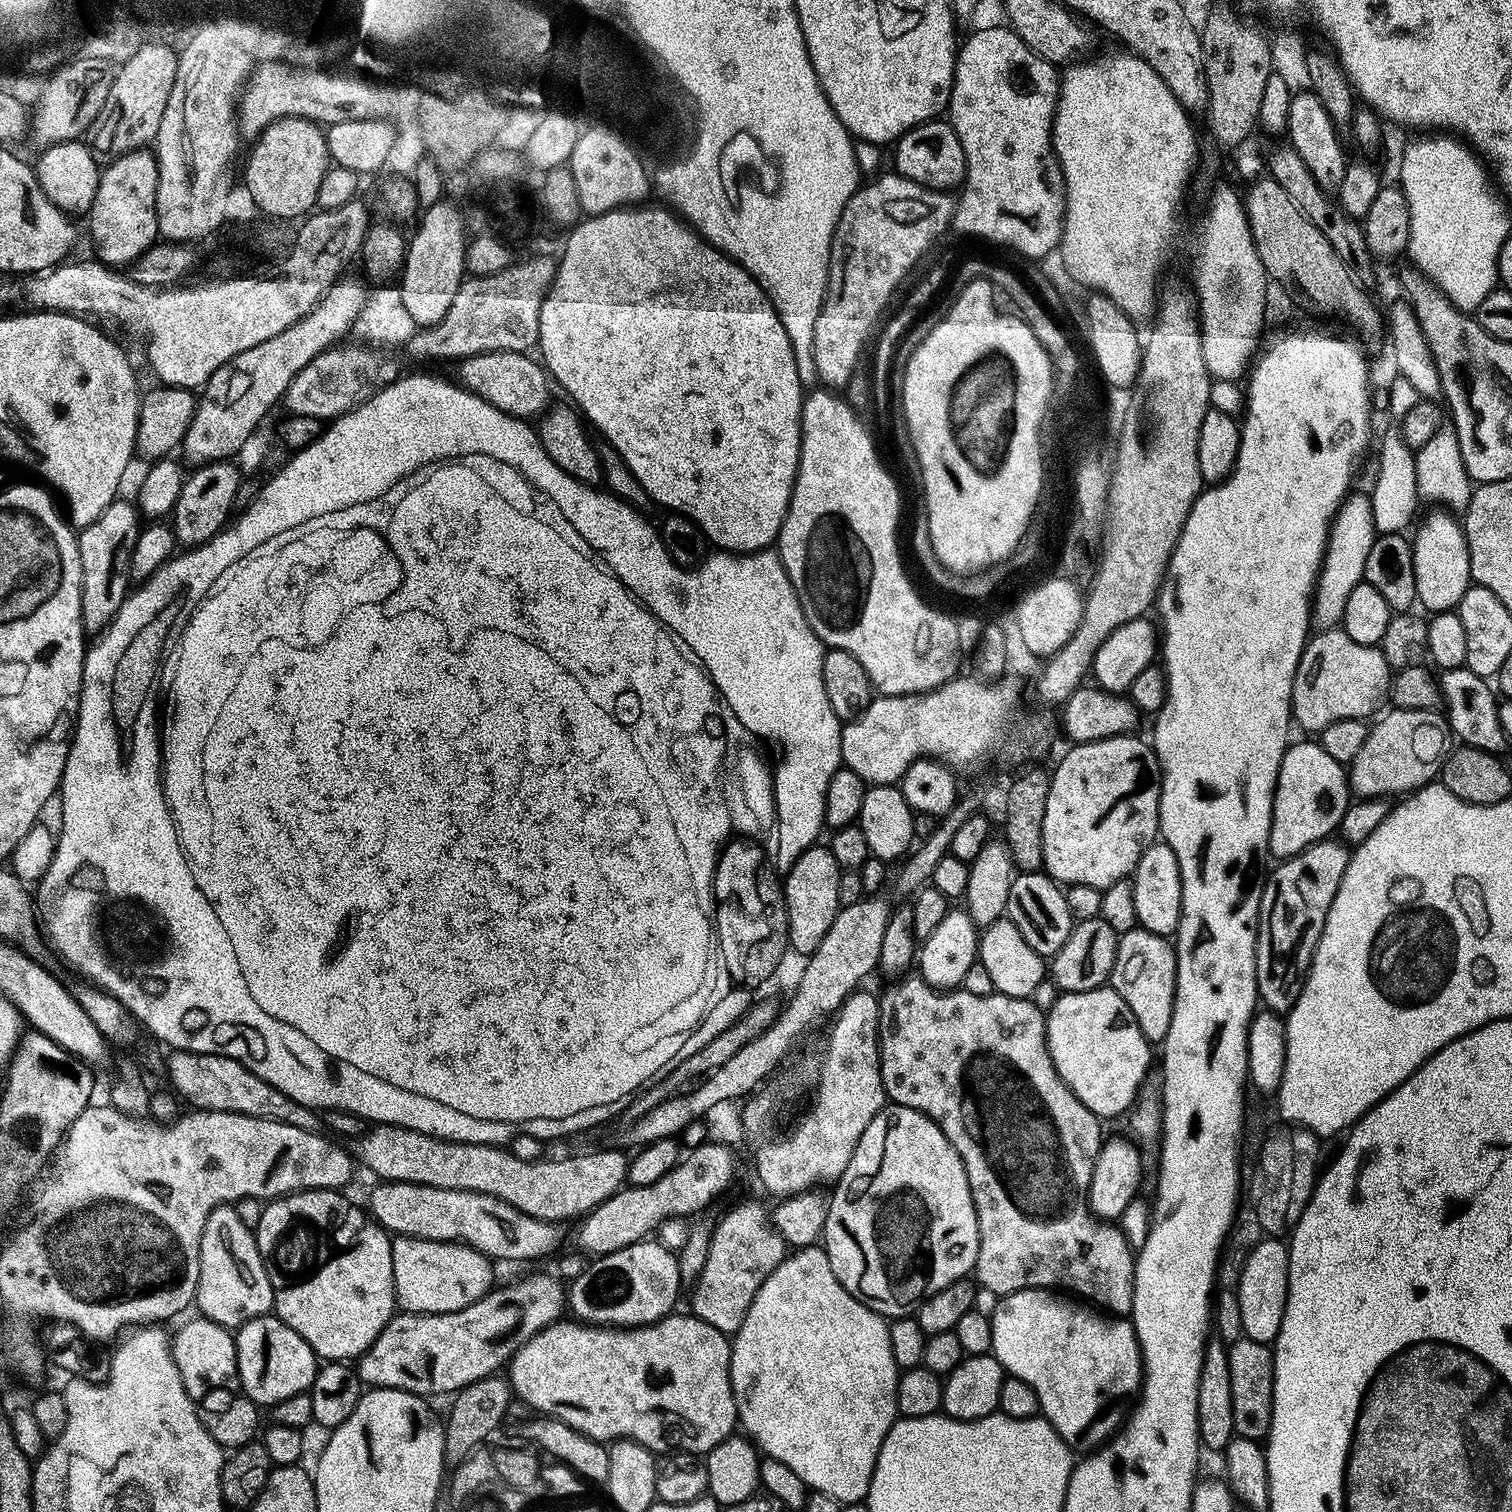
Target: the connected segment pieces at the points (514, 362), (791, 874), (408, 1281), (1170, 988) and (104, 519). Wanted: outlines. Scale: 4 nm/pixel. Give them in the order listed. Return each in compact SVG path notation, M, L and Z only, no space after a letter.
M514 350L476 353L473 356L461 359L455 365L457 366L457 377L455 376L455 379L461 388L465 388L466 391L472 392L475 396L481 396L486 402L490 402L490 406L502 410L507 416L517 416L519 420L528 422L539 417L550 404L550 401L548 401L549 373L542 367L539 359L531 360L530 357L532 356L528 352L515 352Z
M813 846L807 848L799 856L799 858L787 869L788 877L785 875L782 880L784 889L784 905L788 908L788 942L790 948L798 951L800 954L809 957L814 950L818 950L818 946L822 942L822 938L826 938L826 934L830 930L830 926L834 922L834 918L840 912L839 886L842 869L831 847Z
M396 1236L392 1241L392 1265L396 1303L405 1313L428 1313L462 1310L494 1288L493 1261L476 1248L450 1240L419 1240L417 1236Z
M1135 927L1120 936L1111 988L1130 1006L1142 1034L1149 1042L1163 1041L1170 1030L1170 1018L1176 997L1176 953L1165 937Z
M113 500L90 526L79 529L78 558L82 564L82 622L85 633L99 634L115 618L130 591L128 563L140 537L142 516L135 503Z

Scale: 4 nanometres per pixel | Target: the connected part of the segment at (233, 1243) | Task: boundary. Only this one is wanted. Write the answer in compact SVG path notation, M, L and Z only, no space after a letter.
M235 1207L215 1208L206 1218L200 1243L200 1273L196 1287L195 1307L199 1315L227 1328L238 1328L250 1319L273 1311L272 1287L264 1259L256 1245L253 1229L238 1218Z

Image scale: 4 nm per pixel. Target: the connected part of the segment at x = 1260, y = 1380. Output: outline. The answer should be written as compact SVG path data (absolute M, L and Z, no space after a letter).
M1239 1338L1227 1345L1230 1366L1230 1402L1234 1406L1236 1436L1260 1442L1272 1425L1274 1410L1274 1352L1269 1345Z

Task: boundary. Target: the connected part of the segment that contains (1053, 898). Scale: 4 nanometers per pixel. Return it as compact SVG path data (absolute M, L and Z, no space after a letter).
M1043 870L1013 875L1006 916L1018 926L1018 934L1022 934L1032 949L1045 958L1056 956L1058 950L1066 946L1066 938L1070 938L1074 927L1065 889Z

